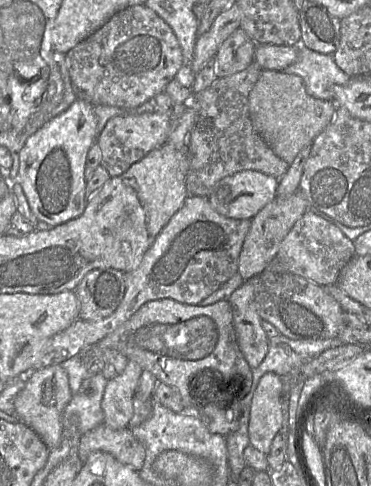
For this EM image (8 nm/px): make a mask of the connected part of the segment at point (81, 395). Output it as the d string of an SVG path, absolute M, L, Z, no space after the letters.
M82 355L71 357L61 363L68 376L72 392L72 402L66 406L62 416L64 437L73 436L76 432L81 435L103 424L104 414L101 408L104 389L107 380L101 373L90 373Z

